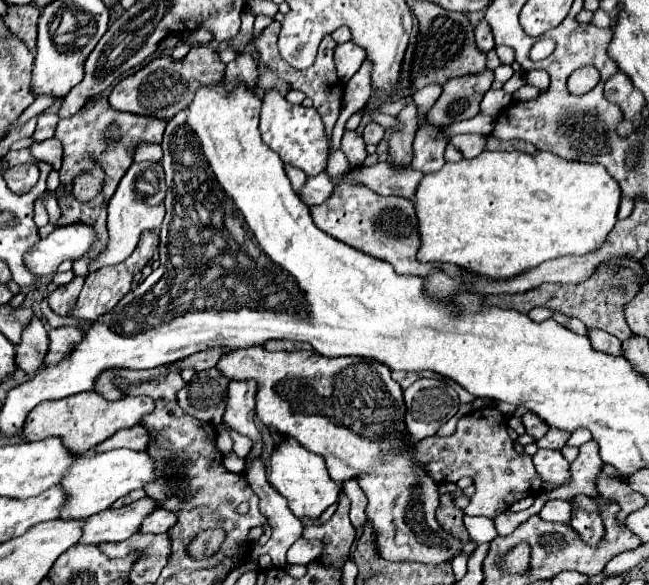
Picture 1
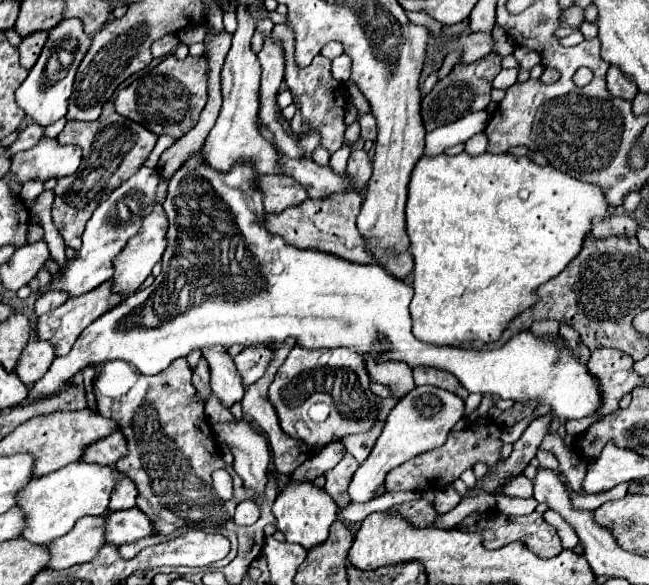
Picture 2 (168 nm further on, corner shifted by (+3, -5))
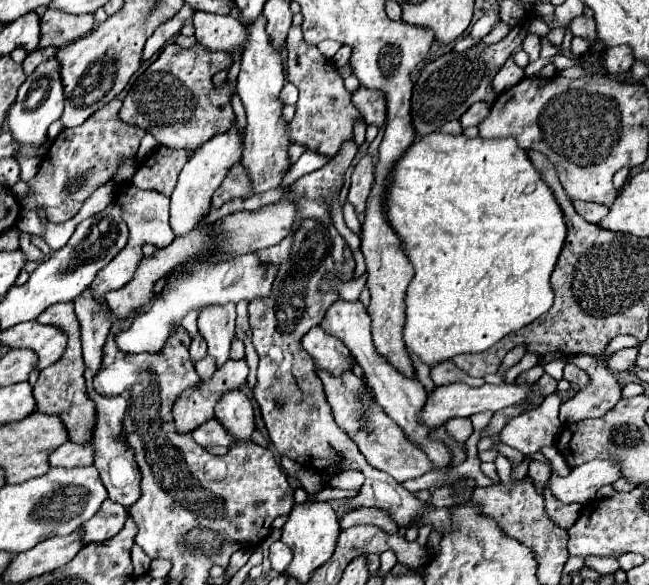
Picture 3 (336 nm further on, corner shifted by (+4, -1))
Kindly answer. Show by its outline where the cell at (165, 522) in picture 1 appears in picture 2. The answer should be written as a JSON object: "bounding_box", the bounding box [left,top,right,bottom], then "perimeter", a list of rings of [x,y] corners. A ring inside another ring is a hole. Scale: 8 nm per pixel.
{"bounding_box":[106,508,154,546],"perimeter":[[[138,508],[110,512],[108,516],[108,522],[106,522],[108,544],[122,546],[122,544],[130,544],[134,540],[142,540],[152,534],[154,534],[152,520]]]}

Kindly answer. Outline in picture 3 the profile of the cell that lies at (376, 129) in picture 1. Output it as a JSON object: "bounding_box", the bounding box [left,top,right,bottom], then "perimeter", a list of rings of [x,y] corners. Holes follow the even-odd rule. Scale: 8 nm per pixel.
{"bounding_box":[353,86,387,126],"perimeter":[[[359,86],[353,92],[353,104],[359,108],[359,112],[363,114],[363,118],[365,118],[367,124],[377,124],[377,126],[385,124],[387,102],[385,102],[383,92]]]}

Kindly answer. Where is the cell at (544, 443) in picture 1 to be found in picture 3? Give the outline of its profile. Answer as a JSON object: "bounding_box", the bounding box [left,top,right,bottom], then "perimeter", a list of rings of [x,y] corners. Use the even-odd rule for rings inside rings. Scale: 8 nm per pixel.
{"bounding_box":[529,462,551,488],"perimeter":[[[531,462],[531,466],[529,466],[529,478],[533,480],[535,486],[543,488],[549,482],[549,476],[551,476],[551,468],[545,462]]]}

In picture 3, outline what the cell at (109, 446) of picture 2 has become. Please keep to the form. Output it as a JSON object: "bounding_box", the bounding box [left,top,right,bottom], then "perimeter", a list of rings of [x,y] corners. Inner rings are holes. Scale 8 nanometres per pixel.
{"bounding_box":[49,444,93,468],"perimeter":[[[61,444],[55,452],[51,452],[49,464],[55,468],[75,468],[75,466],[91,466],[93,464],[93,446],[91,444]]]}

